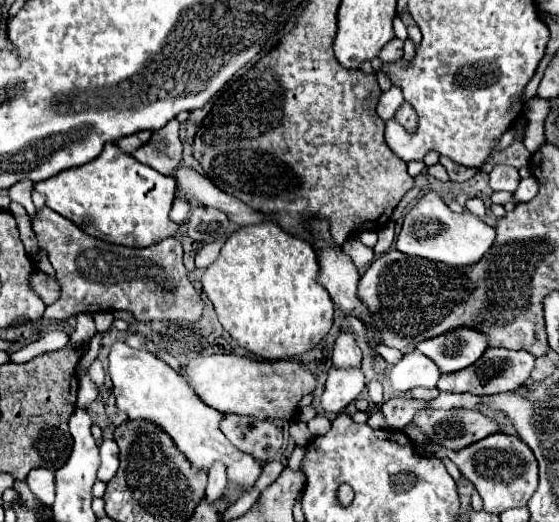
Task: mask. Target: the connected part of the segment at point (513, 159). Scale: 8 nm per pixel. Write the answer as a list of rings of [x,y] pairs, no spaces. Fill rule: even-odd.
[[[515,138],[513,144],[511,144],[507,150],[493,154],[493,158],[489,158],[481,170],[483,170],[483,172],[489,172],[497,162],[505,162],[505,164],[509,164],[509,166],[523,168],[523,166],[529,164],[529,158],[531,158],[531,154],[529,154],[527,148],[523,146],[523,140],[521,140],[521,138]]]

